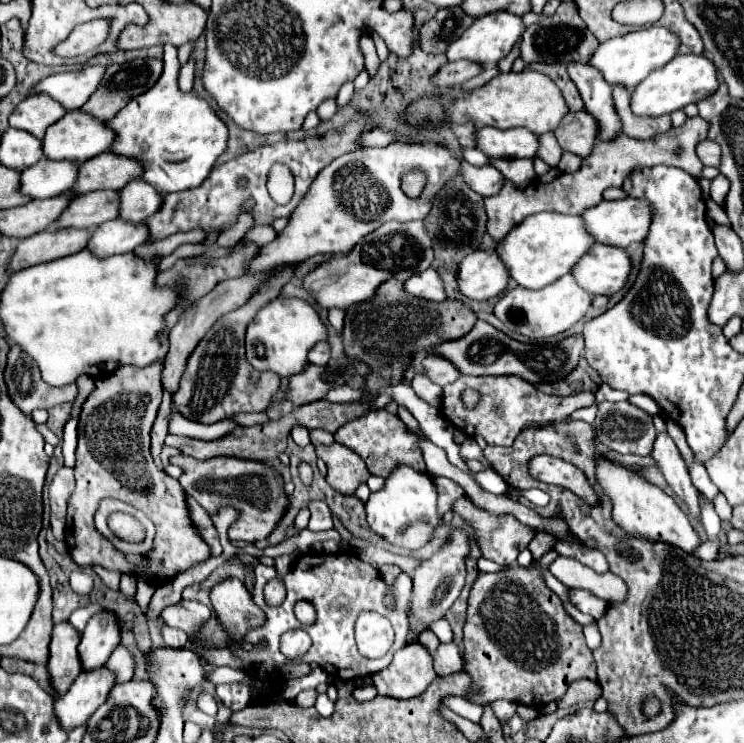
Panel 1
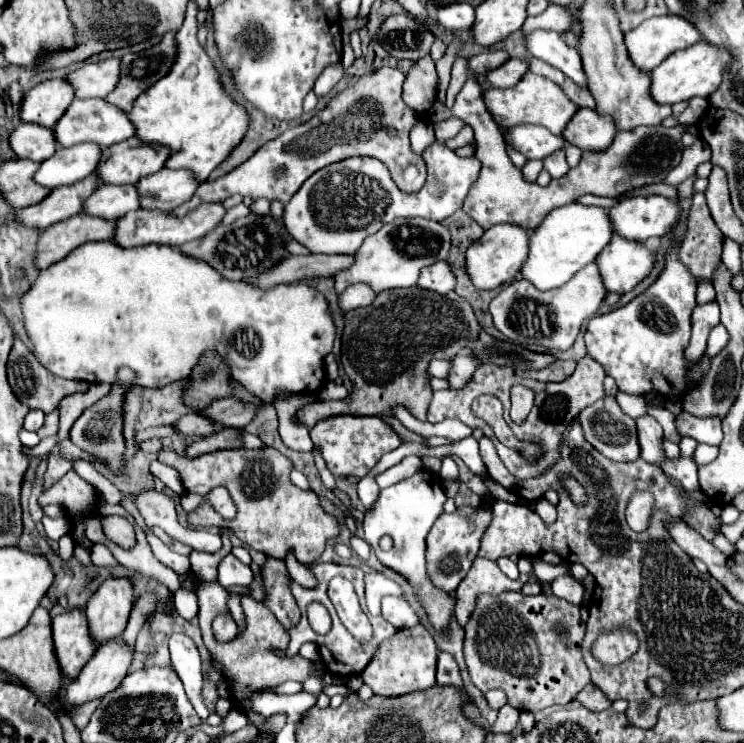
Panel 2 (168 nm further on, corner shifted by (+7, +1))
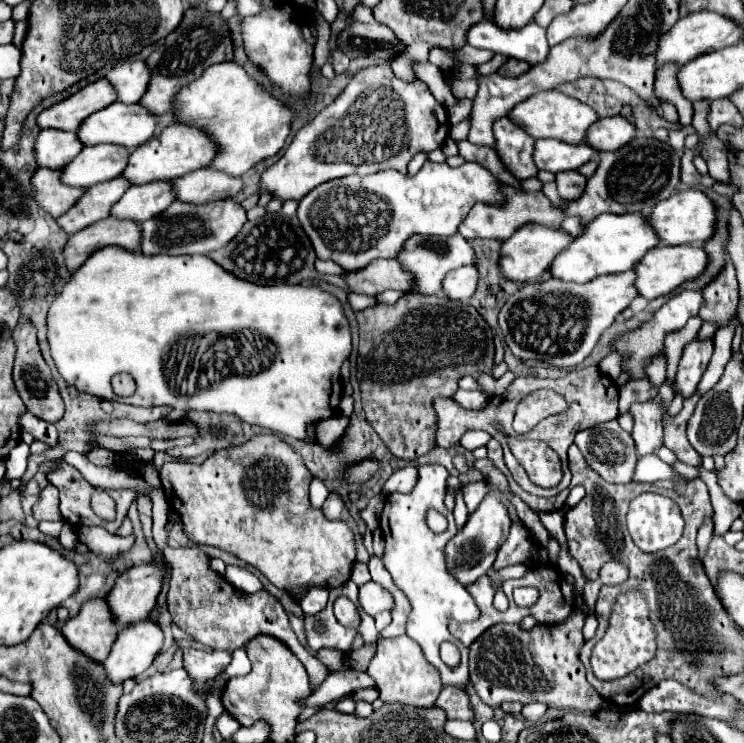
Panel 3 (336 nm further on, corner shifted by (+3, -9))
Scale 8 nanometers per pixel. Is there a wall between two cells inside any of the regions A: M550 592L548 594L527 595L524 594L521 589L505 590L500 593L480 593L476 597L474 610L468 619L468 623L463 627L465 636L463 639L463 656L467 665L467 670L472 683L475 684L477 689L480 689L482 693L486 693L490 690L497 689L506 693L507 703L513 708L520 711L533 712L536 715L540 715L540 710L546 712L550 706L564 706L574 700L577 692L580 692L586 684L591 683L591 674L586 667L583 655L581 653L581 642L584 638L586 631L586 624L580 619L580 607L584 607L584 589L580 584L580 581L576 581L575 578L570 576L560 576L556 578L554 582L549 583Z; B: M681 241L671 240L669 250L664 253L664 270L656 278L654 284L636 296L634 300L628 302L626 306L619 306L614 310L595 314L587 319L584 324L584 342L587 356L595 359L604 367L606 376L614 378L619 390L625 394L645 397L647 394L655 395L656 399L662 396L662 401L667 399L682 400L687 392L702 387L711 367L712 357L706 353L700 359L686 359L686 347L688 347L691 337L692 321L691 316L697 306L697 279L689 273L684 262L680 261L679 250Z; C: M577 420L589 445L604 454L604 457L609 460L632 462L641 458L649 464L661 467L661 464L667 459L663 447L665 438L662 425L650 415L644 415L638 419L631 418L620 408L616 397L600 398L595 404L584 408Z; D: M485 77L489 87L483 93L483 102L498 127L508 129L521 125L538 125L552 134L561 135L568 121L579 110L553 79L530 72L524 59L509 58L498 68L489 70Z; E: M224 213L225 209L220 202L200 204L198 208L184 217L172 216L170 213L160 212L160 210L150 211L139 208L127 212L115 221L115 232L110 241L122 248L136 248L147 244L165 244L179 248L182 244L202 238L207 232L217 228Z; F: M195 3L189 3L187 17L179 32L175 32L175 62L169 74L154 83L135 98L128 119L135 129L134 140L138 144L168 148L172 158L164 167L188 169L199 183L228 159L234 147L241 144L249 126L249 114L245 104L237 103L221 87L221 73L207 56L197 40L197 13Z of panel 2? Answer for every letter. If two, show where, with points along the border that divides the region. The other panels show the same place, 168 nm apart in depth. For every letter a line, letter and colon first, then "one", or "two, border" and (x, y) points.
A: two, border (549, 593), (564, 599), (579, 607)
B: one
C: two, border (636, 419), (636, 436), (640, 448), (640, 457)
D: two, border (528, 70), (518, 82), (509, 87), (489, 87)
E: one
F: one

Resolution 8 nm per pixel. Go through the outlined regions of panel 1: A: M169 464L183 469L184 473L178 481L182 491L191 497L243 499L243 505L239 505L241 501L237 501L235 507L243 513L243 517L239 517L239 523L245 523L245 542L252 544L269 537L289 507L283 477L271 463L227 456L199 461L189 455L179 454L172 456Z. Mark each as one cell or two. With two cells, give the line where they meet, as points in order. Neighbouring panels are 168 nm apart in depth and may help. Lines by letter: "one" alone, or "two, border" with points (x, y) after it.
A: one

